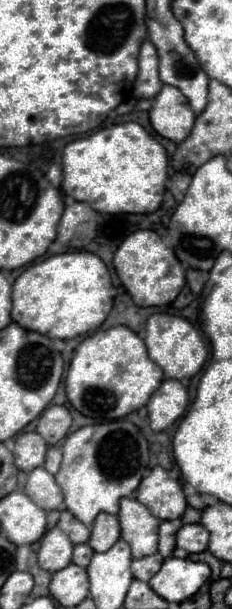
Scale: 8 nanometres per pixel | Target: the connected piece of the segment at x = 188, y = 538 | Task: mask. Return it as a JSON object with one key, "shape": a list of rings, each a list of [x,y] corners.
{"shape":[[[182,525],[176,533],[176,549],[202,553],[208,547],[208,531],[202,525]]]}

